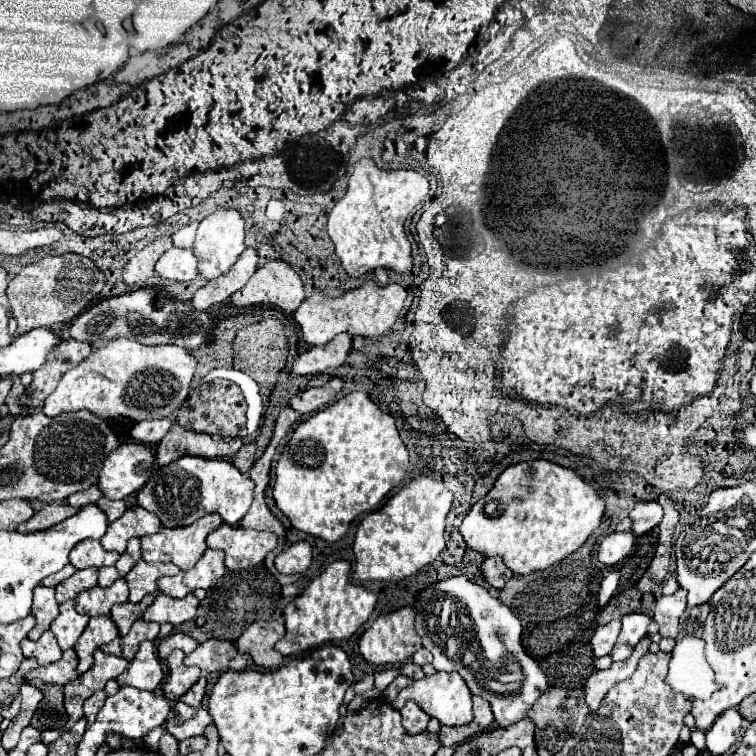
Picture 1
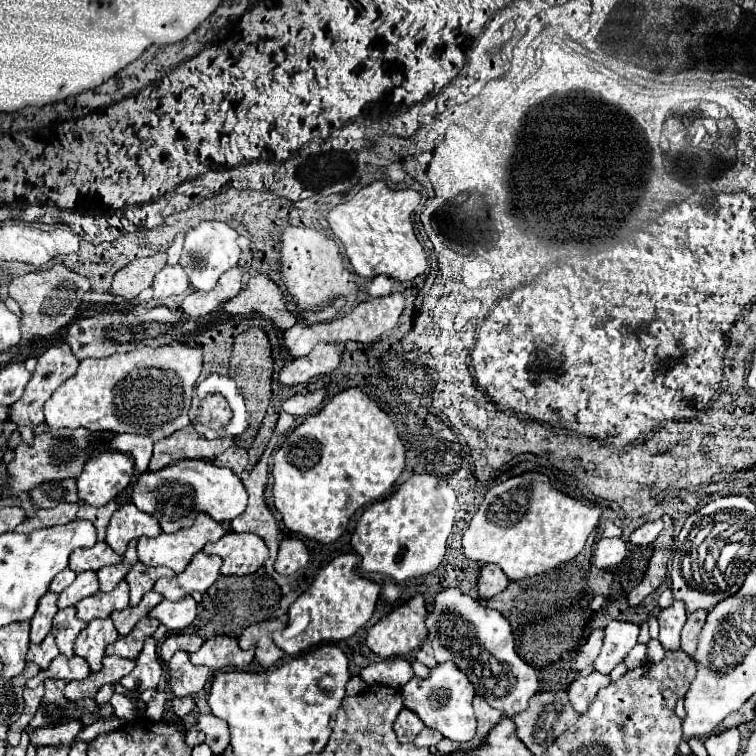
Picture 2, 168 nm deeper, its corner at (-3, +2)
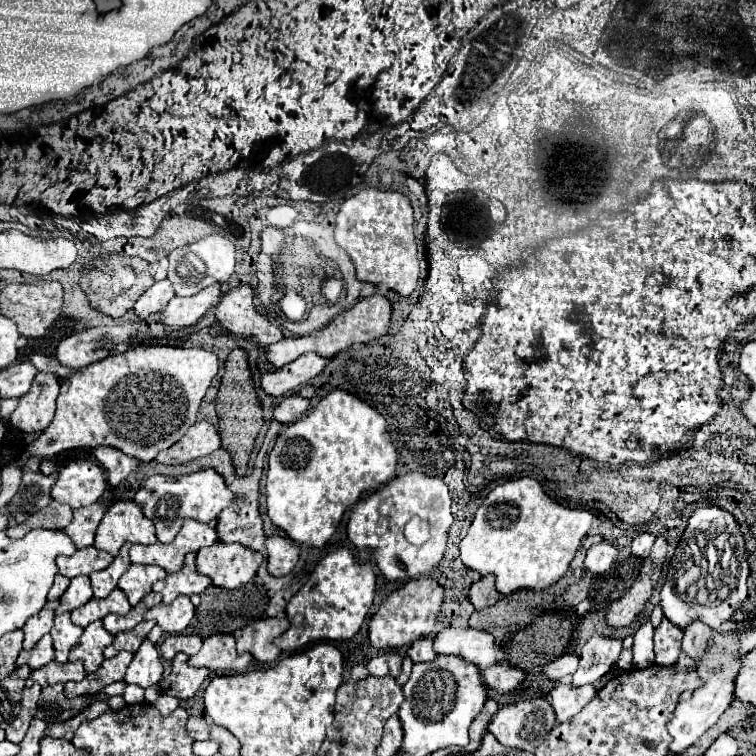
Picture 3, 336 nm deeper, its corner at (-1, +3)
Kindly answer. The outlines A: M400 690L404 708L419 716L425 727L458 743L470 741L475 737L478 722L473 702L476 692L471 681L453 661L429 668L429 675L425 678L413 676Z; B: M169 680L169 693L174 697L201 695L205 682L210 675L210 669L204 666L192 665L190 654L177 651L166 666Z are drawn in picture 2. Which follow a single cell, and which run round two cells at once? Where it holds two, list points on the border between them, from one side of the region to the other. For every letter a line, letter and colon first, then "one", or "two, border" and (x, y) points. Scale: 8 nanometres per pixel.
A: one
B: one

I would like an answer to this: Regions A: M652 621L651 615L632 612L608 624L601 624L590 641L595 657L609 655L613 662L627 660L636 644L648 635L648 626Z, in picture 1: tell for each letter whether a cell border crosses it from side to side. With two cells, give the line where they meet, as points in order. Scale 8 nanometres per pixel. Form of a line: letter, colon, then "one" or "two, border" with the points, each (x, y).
A: two, border (622, 616), (619, 634), (609, 655)

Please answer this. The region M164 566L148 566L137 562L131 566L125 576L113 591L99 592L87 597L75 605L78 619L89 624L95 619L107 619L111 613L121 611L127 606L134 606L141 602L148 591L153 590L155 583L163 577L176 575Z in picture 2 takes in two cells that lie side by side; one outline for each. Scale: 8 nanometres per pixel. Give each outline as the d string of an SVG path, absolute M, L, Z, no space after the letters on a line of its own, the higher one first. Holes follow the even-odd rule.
M140 562L132 565L124 580L130 589L129 606L134 606L141 602L144 595L153 590L153 586L163 575L169 575L169 577L176 575L171 570L164 566L143 565Z
M124 580L113 591L99 592L87 597L75 605L78 619L89 624L95 619L107 619L111 613L121 611L129 606L130 589Z

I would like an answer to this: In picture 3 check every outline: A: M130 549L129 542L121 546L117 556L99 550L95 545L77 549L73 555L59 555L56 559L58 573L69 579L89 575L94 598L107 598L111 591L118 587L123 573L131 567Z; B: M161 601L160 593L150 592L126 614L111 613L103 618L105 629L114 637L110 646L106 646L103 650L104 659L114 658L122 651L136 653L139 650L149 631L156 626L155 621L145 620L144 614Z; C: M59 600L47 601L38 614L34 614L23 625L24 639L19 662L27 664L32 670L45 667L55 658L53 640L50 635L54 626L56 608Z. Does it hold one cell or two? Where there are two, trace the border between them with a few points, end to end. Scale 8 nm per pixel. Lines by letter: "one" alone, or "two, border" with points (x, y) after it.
A: two, border (115, 556), (104, 568), (93, 571), (89, 575)
B: two, border (144, 619), (130, 629), (117, 633), (114, 637)
C: two, border (49, 634), (46, 633), (29, 649), (22, 649)

